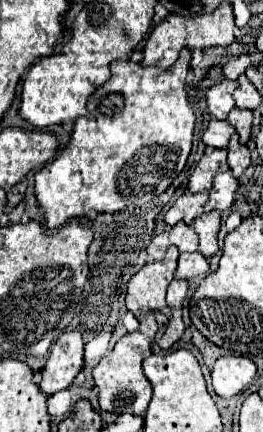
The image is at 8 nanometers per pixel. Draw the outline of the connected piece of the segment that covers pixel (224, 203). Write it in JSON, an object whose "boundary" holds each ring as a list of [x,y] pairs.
{"boundary":[[[230,171],[220,173],[218,177],[214,177],[214,185],[210,189],[210,199],[204,205],[204,211],[210,213],[214,209],[216,211],[230,209],[232,207],[232,201],[234,201],[236,187],[238,187],[238,181],[236,181],[236,177]]]}

